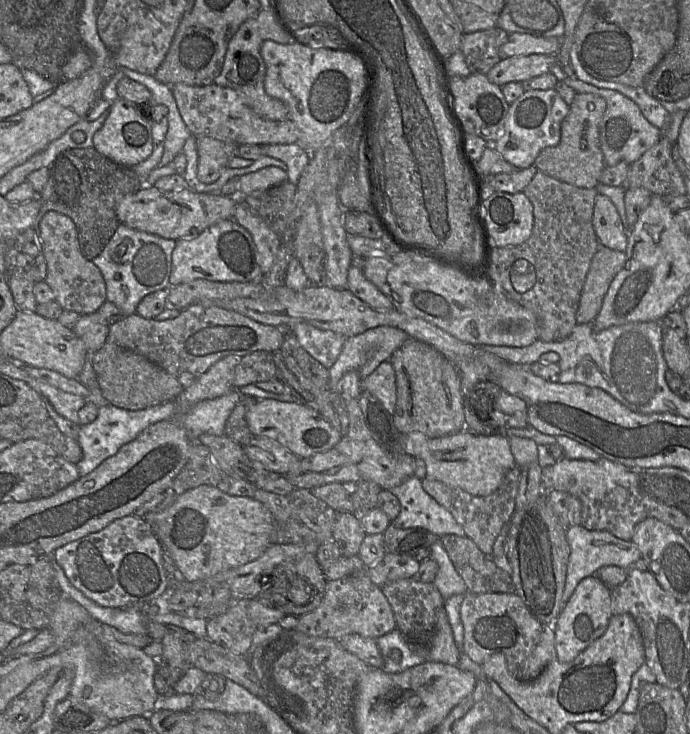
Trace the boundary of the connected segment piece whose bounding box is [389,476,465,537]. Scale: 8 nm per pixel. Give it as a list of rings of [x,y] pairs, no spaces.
[[[416,476],[389,489],[400,502],[400,513],[392,522],[397,528],[421,528],[438,537],[444,535],[465,536],[463,527],[453,515],[422,487]]]

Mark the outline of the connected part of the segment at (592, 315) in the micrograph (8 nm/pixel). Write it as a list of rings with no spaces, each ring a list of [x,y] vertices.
[[[600,244],[588,270],[576,312],[578,324],[591,324],[597,317],[605,294],[615,277],[624,267],[625,252]]]

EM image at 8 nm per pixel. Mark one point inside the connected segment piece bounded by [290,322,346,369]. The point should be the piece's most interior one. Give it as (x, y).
(325, 346)

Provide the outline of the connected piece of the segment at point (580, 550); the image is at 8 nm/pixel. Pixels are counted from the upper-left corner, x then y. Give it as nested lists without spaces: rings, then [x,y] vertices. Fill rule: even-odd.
[[[581,524],[568,527],[567,540],[570,545],[570,558],[563,593],[563,607],[571,598],[580,581],[588,576],[595,575],[600,568],[618,566],[625,569],[642,558],[639,548],[631,540],[626,541],[617,538],[606,530],[587,530]]]

